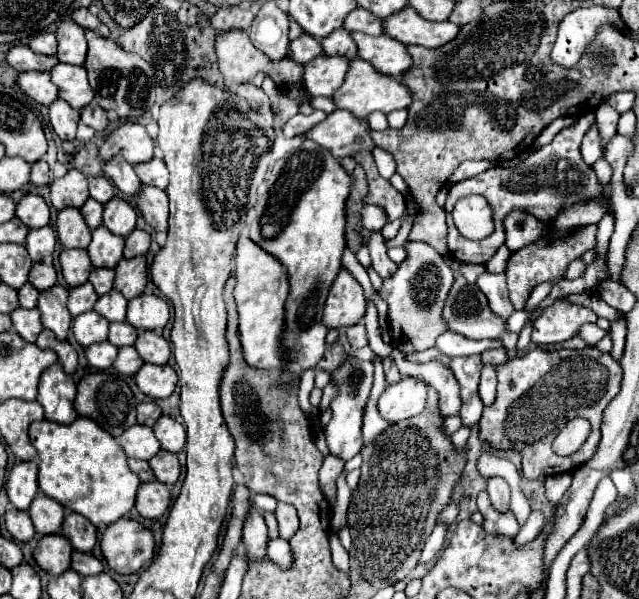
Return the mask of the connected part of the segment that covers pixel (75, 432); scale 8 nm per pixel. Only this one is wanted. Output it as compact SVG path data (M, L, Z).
M78 417L70 425L42 419L32 423L28 433L40 457L38 485L44 495L84 515L96 525L110 525L134 507L134 495L140 479L128 469L126 455L114 437L92 419Z

